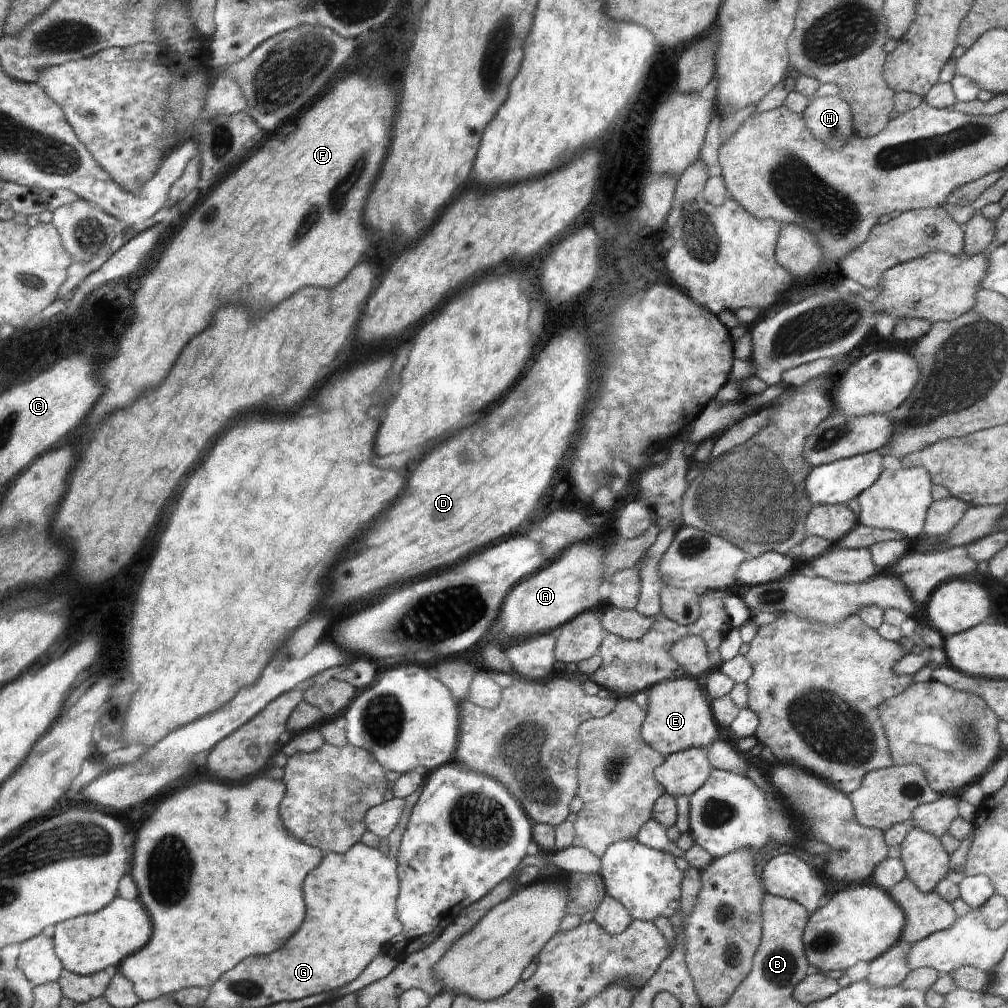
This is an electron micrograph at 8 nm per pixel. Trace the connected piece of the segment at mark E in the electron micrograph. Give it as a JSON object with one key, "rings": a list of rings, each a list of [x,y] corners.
{"rings":[[[694,678],[665,680],[650,688],[648,718],[641,727],[641,735],[654,749],[667,757],[688,748],[706,748],[718,740],[718,726],[712,718],[710,706],[702,698],[702,692]]]}

